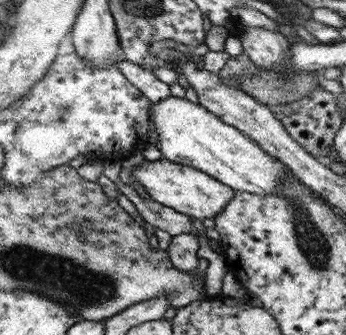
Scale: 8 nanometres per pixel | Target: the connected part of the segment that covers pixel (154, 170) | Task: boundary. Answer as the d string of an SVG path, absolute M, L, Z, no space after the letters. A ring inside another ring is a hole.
M163 157L150 161L131 171L130 183L145 187L150 199L158 204L170 207L192 219L216 216L234 196L234 190L207 173L193 167L177 164Z

